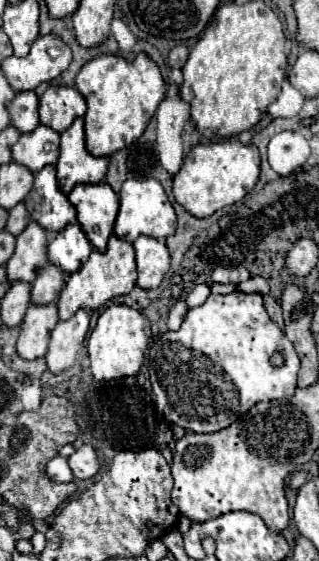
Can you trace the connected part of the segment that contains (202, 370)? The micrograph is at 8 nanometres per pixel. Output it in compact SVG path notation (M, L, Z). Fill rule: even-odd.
M234 291L230 295L208 295L204 305L192 307L178 331L164 333L148 351L148 371L152 389L156 395L156 407L162 411L164 419L172 425L180 425L192 433L214 433L232 425L240 415L244 415L258 401L290 399L296 391L296 377L300 371L300 361L294 345L282 335L278 325L268 317L262 295L248 295ZM274 351L284 353L284 365L272 367L270 355Z

